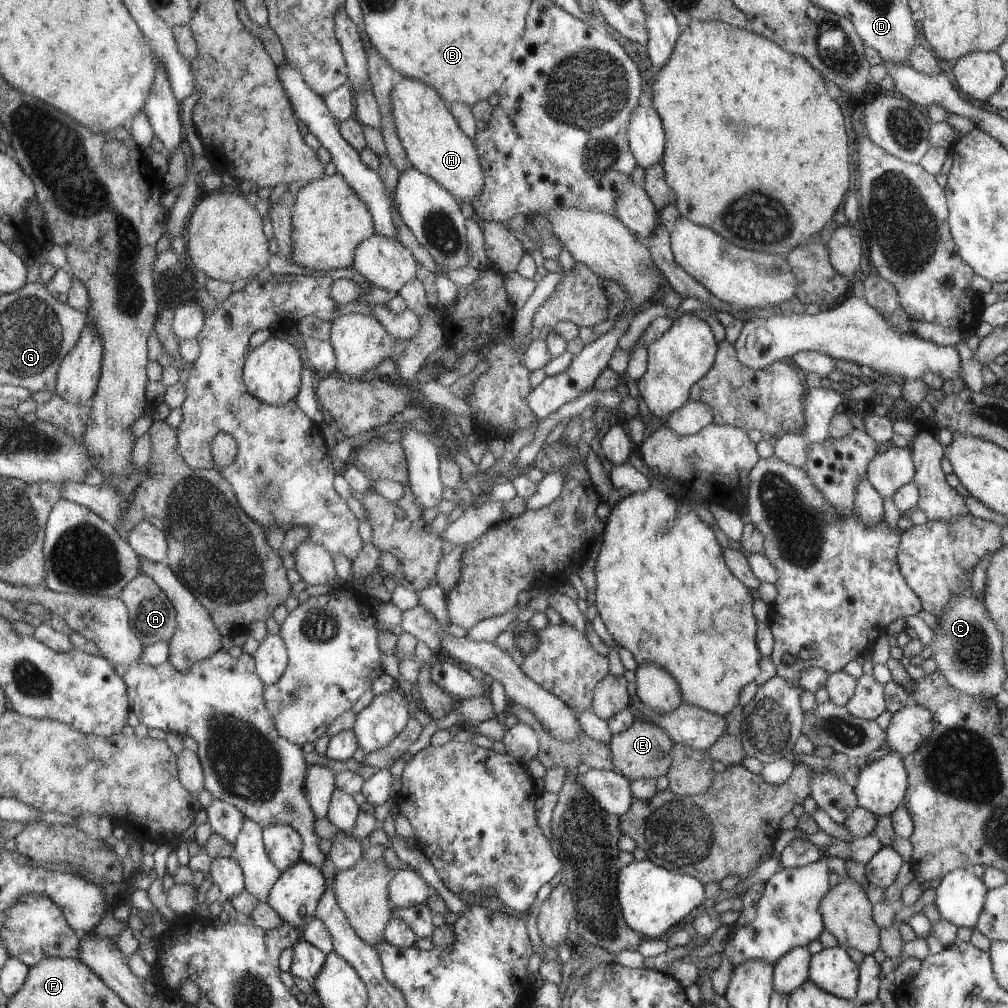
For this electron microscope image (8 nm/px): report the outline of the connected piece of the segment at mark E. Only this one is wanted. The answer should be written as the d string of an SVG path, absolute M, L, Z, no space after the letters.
M634 721L629 728L619 734L609 735L610 769L620 774L629 782L639 779L657 780L666 775L673 762L672 751L674 743L670 737L656 725L648 721Z

